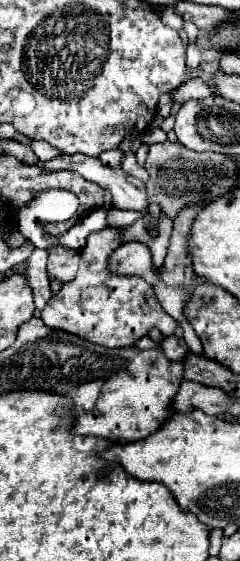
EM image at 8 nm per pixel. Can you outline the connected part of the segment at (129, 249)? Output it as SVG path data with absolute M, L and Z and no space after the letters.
M138 241L120 245L110 257L110 269L118 275L138 275L150 285L156 285L160 281L160 273L152 263L148 245Z

